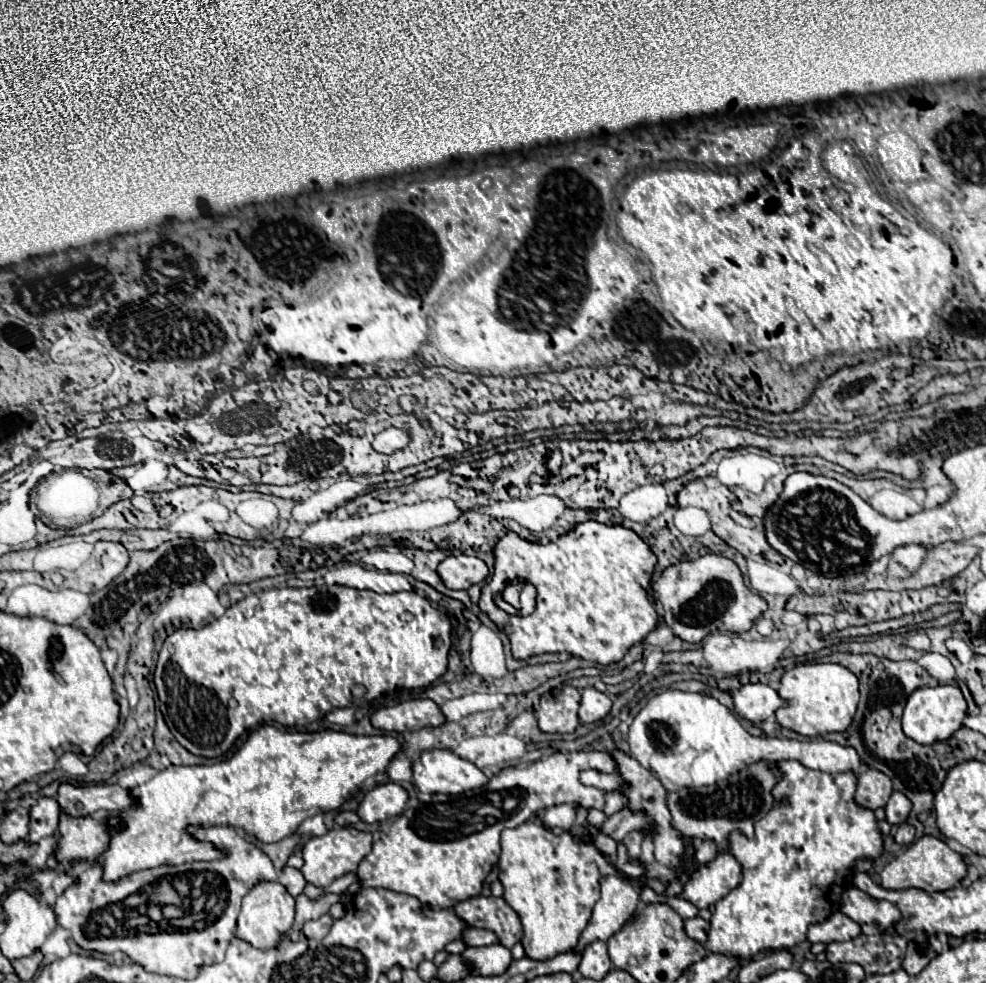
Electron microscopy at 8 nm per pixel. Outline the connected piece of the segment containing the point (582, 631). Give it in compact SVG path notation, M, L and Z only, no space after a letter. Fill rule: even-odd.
M586 521L562 535L556 543L540 545L520 539L516 533L506 533L494 547L494 573L482 587L478 607L496 623L496 627L510 639L514 659L528 659L542 653L570 653L600 665L616 663L624 653L640 643L658 621L658 613L648 599L650 577L656 567L656 557L650 547L630 529L622 525L602 525ZM512 581L532 583L536 587L536 609L532 615L510 615L494 603L494 595Z

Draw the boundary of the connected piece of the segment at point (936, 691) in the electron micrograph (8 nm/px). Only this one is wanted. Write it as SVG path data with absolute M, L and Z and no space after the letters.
M956 685L924 687L924 689L916 689L908 697L908 703L904 707L904 717L902 717L902 729L916 743L930 745L936 741L946 741L952 733L956 733L962 727L964 717L966 717L966 701L962 697L962 691Z

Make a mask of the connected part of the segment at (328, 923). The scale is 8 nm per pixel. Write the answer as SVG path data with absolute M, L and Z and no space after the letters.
M322 915L322 917L316 919L316 921L306 921L304 927L302 927L302 931L304 931L304 935L306 935L308 939L320 941L320 939L324 939L324 937L328 935L330 927L332 927L332 917L330 917L330 915Z

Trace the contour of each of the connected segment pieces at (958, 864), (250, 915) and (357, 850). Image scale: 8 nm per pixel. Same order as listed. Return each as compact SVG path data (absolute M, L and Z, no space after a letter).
M924 835L918 841L914 841L900 857L896 857L892 863L884 867L880 873L880 881L884 889L892 891L904 891L904 889L922 889L922 891L948 891L956 887L968 873L968 867L964 863L964 857L956 851L952 851L942 839Z
M262 881L242 897L242 911L238 915L236 937L248 941L256 949L272 949L276 941L294 925L294 897L282 883Z
M336 827L330 829L326 835L322 837L312 837L302 853L304 853L304 867L302 867L302 875L306 877L308 883L316 885L316 887L328 887L334 879L346 875L346 873L354 873L358 869L358 863L362 861L362 857L366 857L366 853L370 853L372 849L372 835L358 831L354 827Z

